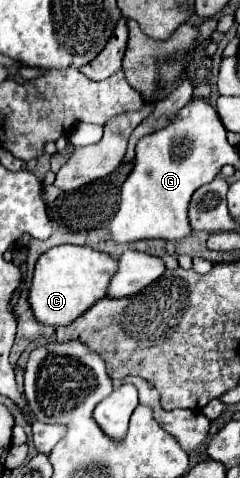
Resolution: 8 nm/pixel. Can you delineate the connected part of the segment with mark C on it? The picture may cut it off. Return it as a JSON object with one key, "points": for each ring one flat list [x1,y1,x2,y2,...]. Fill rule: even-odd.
{"points":[[54,246,46,250,34,268,32,284,28,290,28,304,34,318,44,326,68,326,80,314,84,314,96,300,104,298,112,274,118,270,118,262,104,252,96,252,88,246]]}

